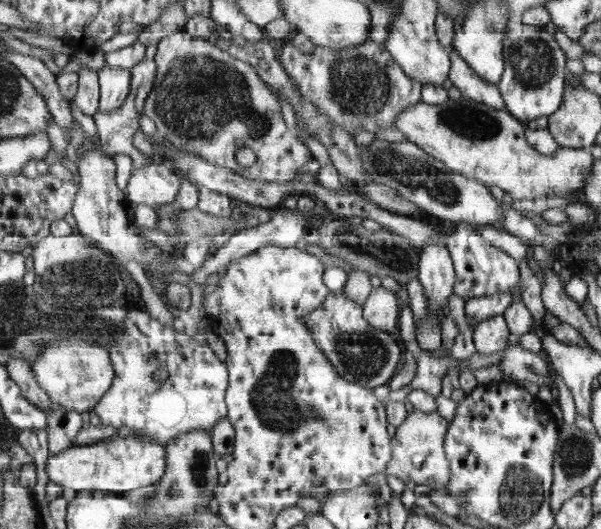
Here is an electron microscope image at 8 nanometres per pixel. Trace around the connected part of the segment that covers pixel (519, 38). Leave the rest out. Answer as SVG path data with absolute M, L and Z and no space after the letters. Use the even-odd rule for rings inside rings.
M519 18L507 20L503 42L504 74L496 84L505 110L525 124L534 118L547 117L562 104L564 92L564 52L556 40L540 26L522 23Z

